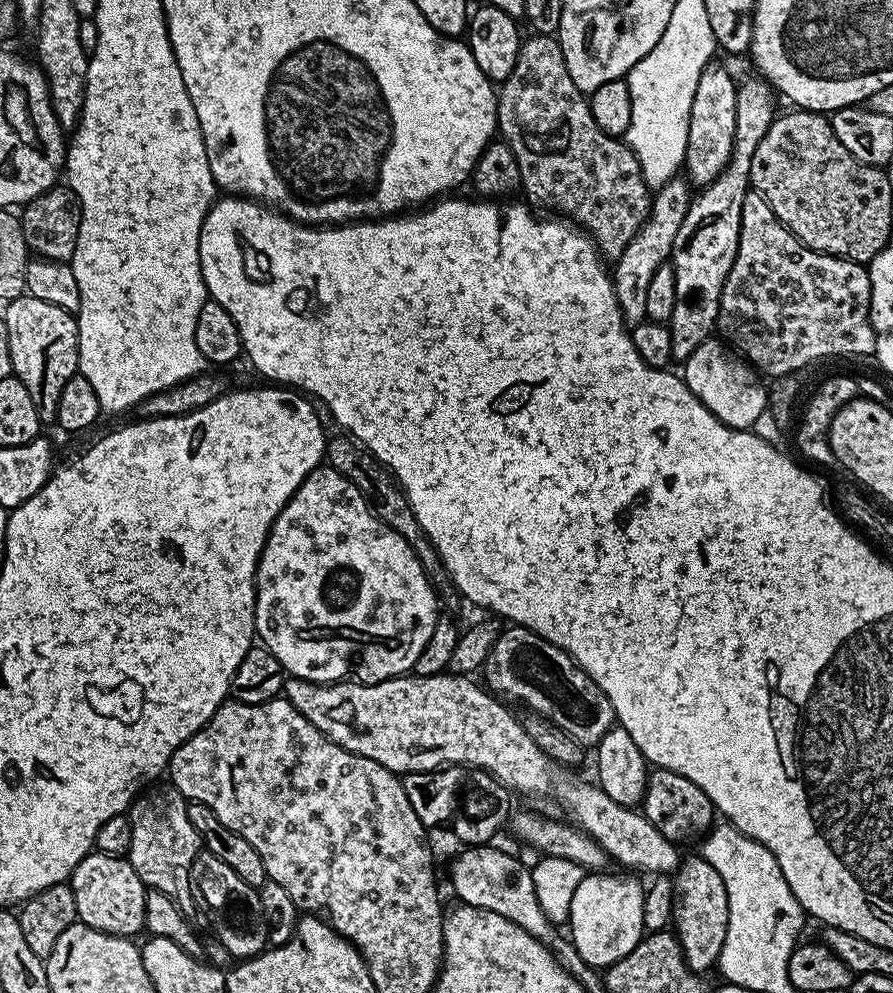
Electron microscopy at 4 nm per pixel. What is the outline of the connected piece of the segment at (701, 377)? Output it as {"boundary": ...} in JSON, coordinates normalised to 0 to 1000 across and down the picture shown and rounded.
{"boundary":[[[802,340],[786,344],[786,348],[782,348],[782,352],[777,352],[777,356],[773,356],[770,362],[765,364],[764,382],[772,393],[787,405],[791,413],[795,413],[795,417],[803,419],[813,429],[838,433],[851,418],[857,418],[860,391],[851,388],[852,380],[848,372],[817,350],[815,354],[814,349],[816,350],[814,345]]]}

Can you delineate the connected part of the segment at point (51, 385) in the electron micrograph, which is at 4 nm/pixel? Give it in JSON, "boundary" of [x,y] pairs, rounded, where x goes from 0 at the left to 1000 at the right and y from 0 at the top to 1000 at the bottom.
{"boundary":[[[30,296],[8,303],[3,310],[2,321],[7,324],[11,344],[13,378],[22,382],[25,389],[29,389],[38,404],[38,413],[43,413],[46,428],[62,428],[69,389],[74,389],[74,385],[86,378],[90,369],[86,319],[69,312],[69,308],[47,304],[47,300]]]}

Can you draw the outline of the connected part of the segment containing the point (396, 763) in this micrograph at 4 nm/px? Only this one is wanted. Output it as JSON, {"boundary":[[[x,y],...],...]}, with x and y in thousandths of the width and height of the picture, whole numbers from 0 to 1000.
{"boundary":[[[454,679],[450,681],[440,681],[438,685],[424,685],[421,689],[409,689],[406,687],[373,687],[370,689],[353,689],[351,685],[333,685],[323,683],[318,686],[317,700],[329,711],[329,715],[334,715],[334,719],[338,719],[338,723],[343,723],[343,727],[347,727],[352,731],[356,731],[356,735],[361,735],[361,739],[365,739],[365,743],[370,743],[370,747],[374,747],[378,751],[383,751],[387,755],[392,755],[396,759],[405,759],[410,763],[414,763],[419,767],[423,767],[428,771],[432,771],[437,776],[451,779],[454,777],[487,777],[488,774],[498,772],[503,769],[522,769],[525,773],[540,773],[552,781],[554,785],[559,785],[566,794],[578,798],[592,798],[596,802],[619,802],[629,813],[637,818],[639,825],[652,835],[656,841],[664,842],[670,848],[670,852],[674,852],[674,856],[686,867],[690,866],[694,870],[700,870],[700,875],[707,876],[709,879],[718,880],[717,878],[730,878],[729,880],[753,880],[761,872],[764,867],[763,860],[757,859],[758,851],[754,847],[748,846],[731,832],[721,822],[720,817],[713,816],[711,813],[693,811],[676,799],[667,788],[662,784],[653,785],[649,781],[643,781],[642,776],[629,774],[622,769],[611,759],[607,759],[607,755],[602,755],[602,751],[598,751],[598,747],[594,747],[594,739],[589,739],[589,735],[582,730],[581,724],[569,713],[563,713],[561,706],[557,704],[552,698],[543,695],[536,688],[532,689],[532,684],[524,681],[507,681],[505,679],[494,679],[490,681],[468,681],[465,679]]]}

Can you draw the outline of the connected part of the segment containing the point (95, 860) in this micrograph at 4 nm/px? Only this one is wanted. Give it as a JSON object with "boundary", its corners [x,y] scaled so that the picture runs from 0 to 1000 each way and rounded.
{"boundary":[[[104,857],[81,877],[78,889],[83,896],[83,908],[88,930],[119,941],[152,945],[162,938],[163,895],[150,872],[139,862],[120,862]]]}

